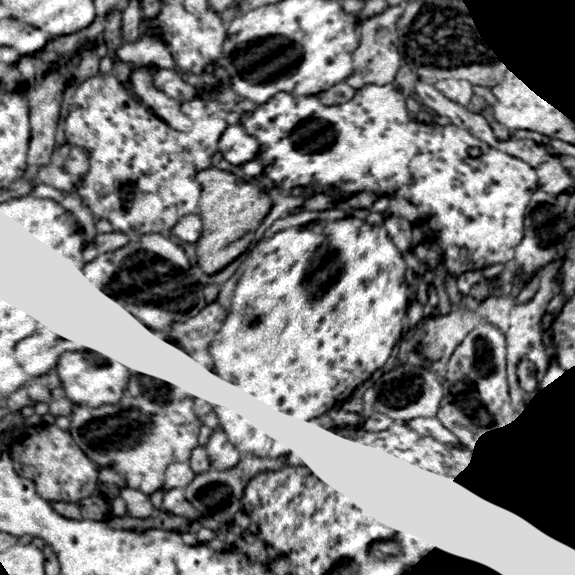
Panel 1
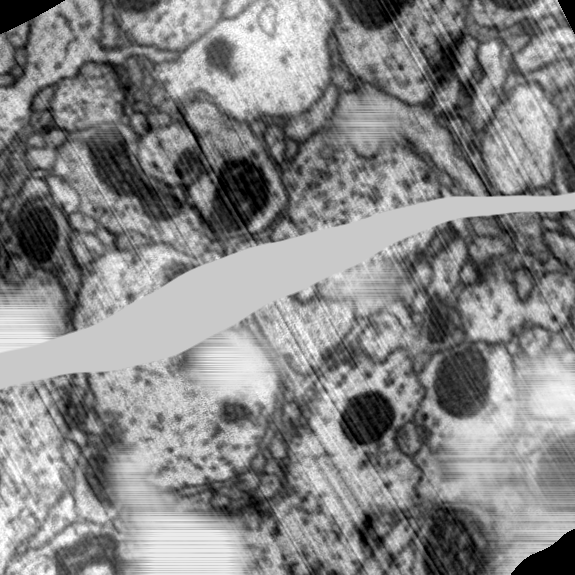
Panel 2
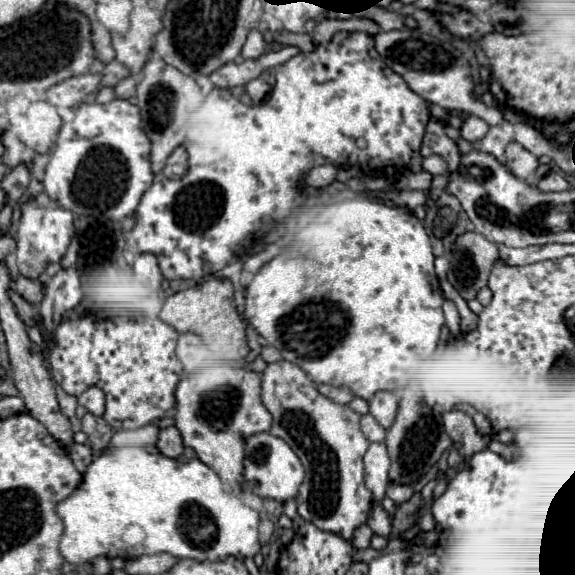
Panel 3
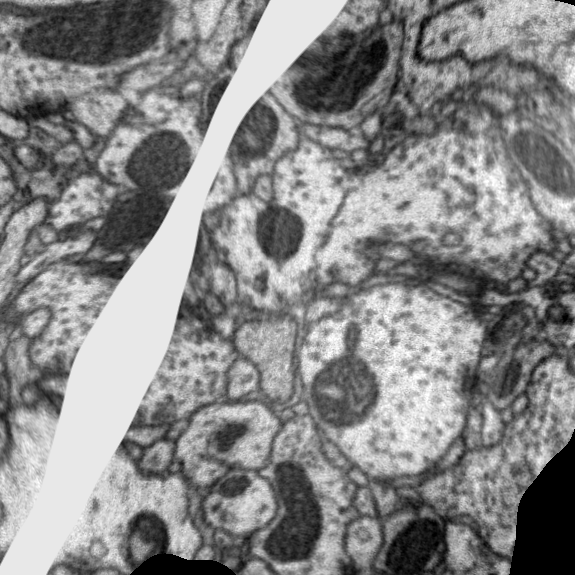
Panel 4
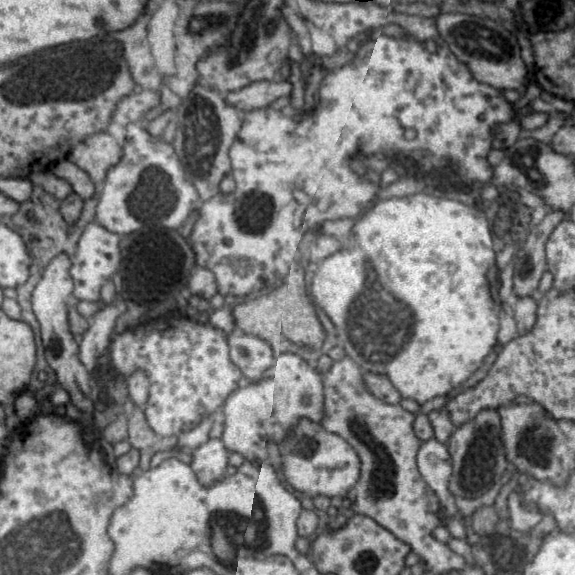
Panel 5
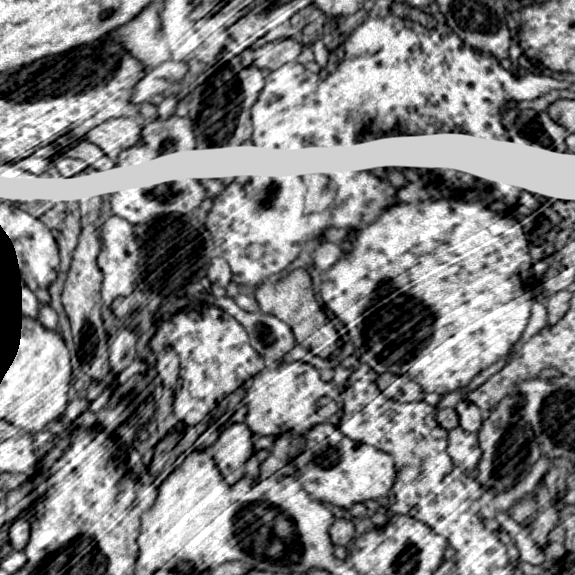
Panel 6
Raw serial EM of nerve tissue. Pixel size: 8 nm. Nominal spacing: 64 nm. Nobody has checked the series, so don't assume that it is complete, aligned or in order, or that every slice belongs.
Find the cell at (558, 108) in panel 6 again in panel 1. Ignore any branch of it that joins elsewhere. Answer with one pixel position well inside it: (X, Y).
(526, 373)

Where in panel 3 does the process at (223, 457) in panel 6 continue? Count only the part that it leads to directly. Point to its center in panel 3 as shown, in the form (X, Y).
(171, 442)

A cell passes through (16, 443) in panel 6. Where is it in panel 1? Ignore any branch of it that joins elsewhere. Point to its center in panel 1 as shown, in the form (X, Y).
(25, 39)

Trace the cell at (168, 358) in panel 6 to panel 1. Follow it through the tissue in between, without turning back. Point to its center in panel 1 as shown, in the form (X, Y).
(77, 165)

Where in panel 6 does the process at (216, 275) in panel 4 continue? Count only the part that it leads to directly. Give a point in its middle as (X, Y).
(221, 274)

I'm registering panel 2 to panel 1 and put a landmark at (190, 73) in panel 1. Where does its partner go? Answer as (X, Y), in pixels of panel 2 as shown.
(455, 308)

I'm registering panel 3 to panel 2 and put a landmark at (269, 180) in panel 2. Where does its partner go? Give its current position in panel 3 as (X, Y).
(189, 409)

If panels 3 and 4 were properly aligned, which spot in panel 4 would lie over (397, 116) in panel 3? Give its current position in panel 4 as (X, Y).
(509, 225)

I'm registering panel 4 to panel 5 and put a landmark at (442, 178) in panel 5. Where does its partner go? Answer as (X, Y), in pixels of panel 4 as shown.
(460, 285)

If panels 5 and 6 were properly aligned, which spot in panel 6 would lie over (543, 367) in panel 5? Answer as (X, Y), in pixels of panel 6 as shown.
(574, 345)

